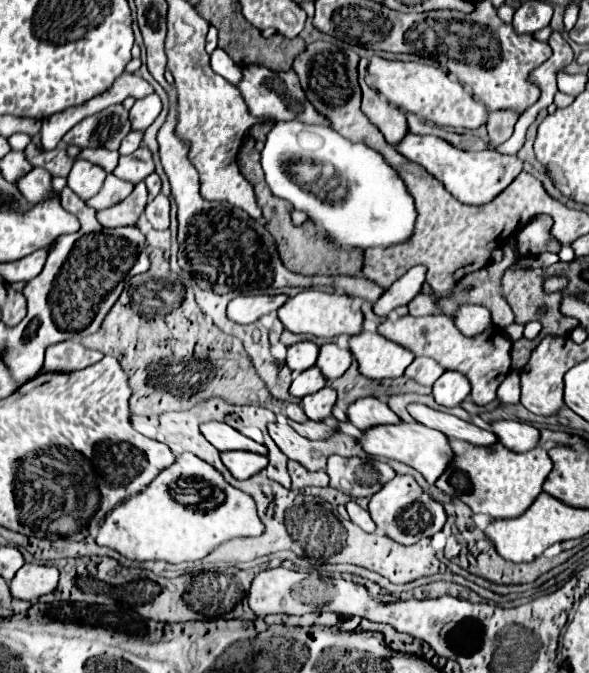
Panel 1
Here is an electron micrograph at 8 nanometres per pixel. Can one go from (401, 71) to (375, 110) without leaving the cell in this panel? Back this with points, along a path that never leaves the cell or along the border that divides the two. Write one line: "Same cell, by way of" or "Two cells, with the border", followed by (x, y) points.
Two cells, with the border (373, 86), (383, 97), (389, 100), (391, 105), (395, 105), (395, 107), (406, 112)

